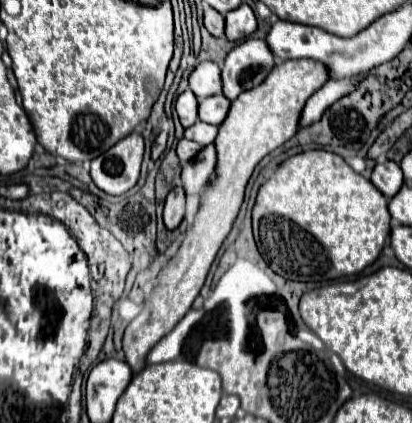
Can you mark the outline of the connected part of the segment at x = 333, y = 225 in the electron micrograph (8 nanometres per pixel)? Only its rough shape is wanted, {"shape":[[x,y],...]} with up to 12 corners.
{"shape":[[344,158],[280,164],[252,212],[266,264],[298,282],[382,252],[388,200]]}

